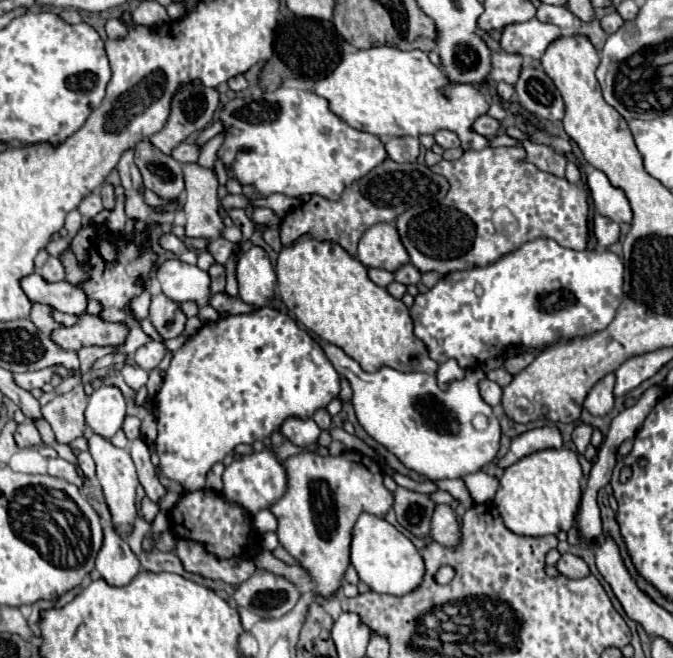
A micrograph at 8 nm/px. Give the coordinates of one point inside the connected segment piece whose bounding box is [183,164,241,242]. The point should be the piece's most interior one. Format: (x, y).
(203, 221)

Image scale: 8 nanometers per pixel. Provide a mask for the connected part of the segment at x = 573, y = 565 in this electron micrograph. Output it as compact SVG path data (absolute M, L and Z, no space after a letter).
M563 554L561 560L557 562L557 568L567 578L585 578L585 576L589 576L589 566L585 564L583 558L579 558L575 554Z

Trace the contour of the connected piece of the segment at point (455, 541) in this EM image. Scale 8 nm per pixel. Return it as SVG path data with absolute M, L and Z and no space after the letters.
M439 504L431 520L431 538L441 546L453 550L461 544L461 526L455 518L455 512L447 504Z

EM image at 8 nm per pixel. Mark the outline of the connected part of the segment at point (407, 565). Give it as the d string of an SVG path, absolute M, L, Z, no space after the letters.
M361 514L355 522L351 540L351 564L355 566L361 582L365 582L377 594L405 596L417 590L425 576L425 562L415 544L387 520L373 514Z

